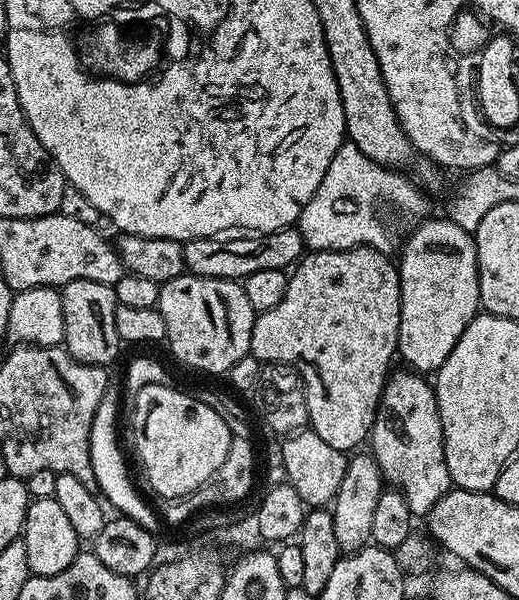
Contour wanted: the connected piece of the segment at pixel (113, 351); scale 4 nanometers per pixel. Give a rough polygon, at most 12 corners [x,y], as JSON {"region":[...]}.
{"region":[[101,281],[61,289],[62,346],[107,367],[119,355],[115,289]]}

